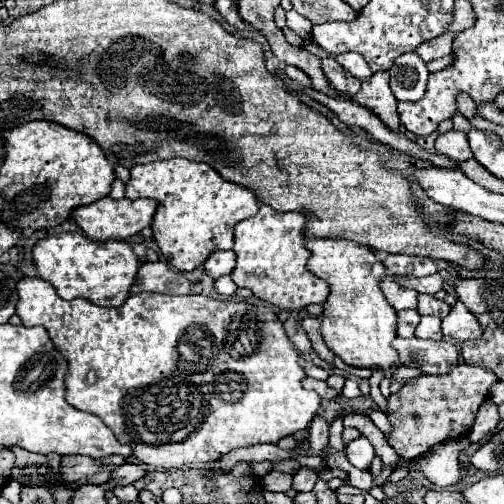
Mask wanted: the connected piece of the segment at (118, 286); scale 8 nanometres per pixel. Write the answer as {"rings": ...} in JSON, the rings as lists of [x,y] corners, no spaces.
{"rings":[[[64,232],[40,240],[32,248],[32,260],[38,270],[38,278],[48,280],[62,300],[86,298],[106,308],[116,308],[128,300],[130,286],[138,272],[138,258],[128,242],[94,242],[80,232]]]}

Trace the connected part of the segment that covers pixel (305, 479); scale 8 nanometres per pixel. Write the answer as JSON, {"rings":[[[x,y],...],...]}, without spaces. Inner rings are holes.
{"rings":[[[300,468],[300,470],[294,474],[292,488],[294,488],[296,492],[312,492],[316,480],[318,480],[318,476],[316,476],[312,470],[308,470],[308,468]]]}

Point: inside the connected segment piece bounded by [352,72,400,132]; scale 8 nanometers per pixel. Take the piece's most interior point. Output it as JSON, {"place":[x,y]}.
{"place":[375,94]}

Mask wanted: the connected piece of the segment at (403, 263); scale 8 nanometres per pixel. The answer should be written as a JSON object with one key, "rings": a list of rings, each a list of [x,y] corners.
{"rings":[[[390,254],[384,260],[386,266],[386,274],[388,276],[430,276],[434,274],[436,262],[430,258],[422,258],[422,256],[400,256],[400,254]]]}

